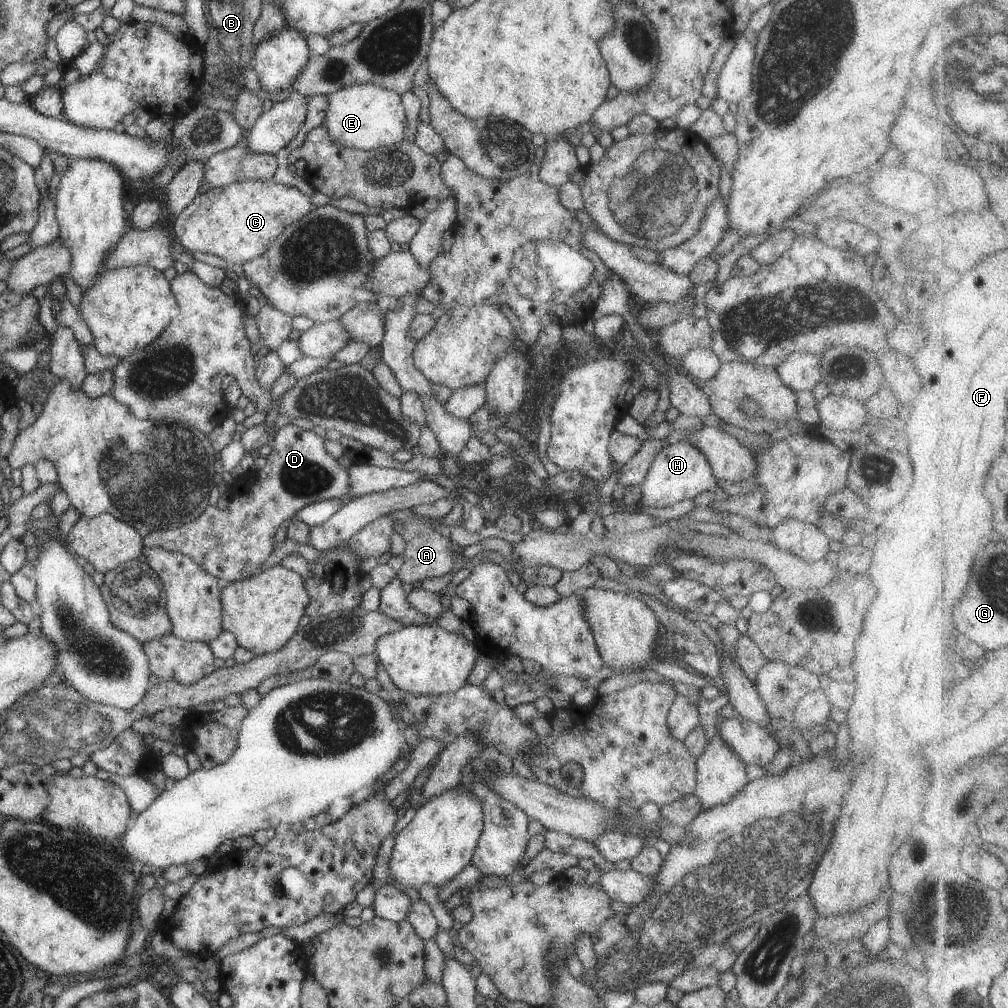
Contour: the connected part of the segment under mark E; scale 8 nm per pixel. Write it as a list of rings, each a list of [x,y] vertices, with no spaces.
[[[372,83],[354,84],[326,95],[328,108],[324,126],[332,142],[360,150],[372,150],[383,146],[398,144],[404,138],[407,120],[401,95]]]

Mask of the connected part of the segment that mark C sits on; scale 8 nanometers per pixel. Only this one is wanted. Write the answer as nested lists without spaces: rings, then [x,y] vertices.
[[[275,180],[236,181],[198,193],[176,216],[173,230],[186,251],[214,254],[231,266],[243,265],[264,254],[289,224],[300,220],[314,208],[311,198],[296,187]]]

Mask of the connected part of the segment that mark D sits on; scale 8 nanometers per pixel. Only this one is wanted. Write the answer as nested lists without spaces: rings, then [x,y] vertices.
[[[291,423],[275,431],[274,435],[274,441],[270,442],[271,451],[263,468],[251,469],[245,473],[236,472],[236,480],[229,486],[230,504],[227,508],[219,510],[209,504],[192,522],[177,525],[176,528],[150,530],[143,537],[145,548],[164,548],[180,552],[184,556],[192,556],[192,560],[196,560],[196,564],[200,564],[204,572],[216,576],[222,583],[246,580],[264,564],[276,547],[276,531],[282,526],[283,521],[314,502],[338,498],[344,505],[347,502],[346,496],[354,499],[348,490],[348,471],[338,463],[338,459],[328,454],[324,448],[325,438],[314,431],[304,431]]]

